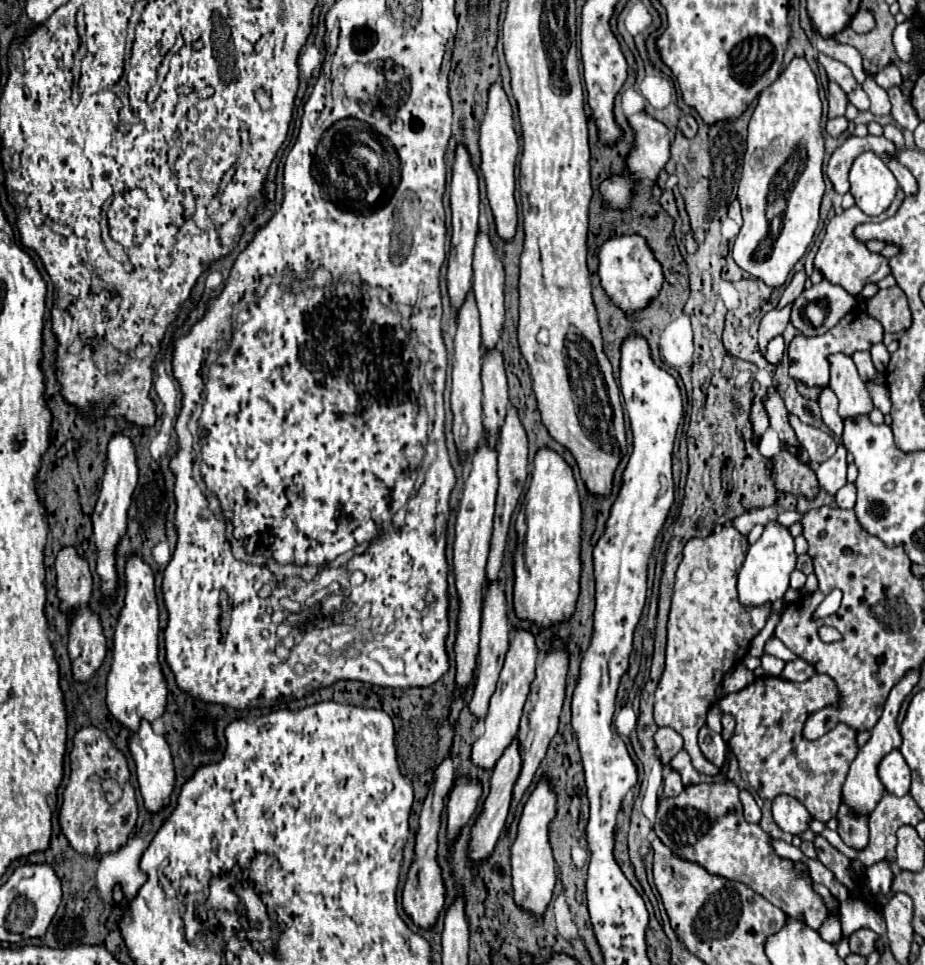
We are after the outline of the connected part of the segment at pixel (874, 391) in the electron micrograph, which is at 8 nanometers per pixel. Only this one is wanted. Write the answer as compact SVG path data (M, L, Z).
M866 382L866 388L868 388L868 394L874 402L874 406L882 412L882 414L888 414L890 412L890 398L888 398L888 386L884 382Z

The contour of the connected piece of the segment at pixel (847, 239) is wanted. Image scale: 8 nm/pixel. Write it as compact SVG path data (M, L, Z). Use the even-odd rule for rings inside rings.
M898 188L894 202L892 202L890 208L888 208L882 216L878 216L878 218L866 216L858 206L852 206L852 208L844 210L842 214L834 216L834 218L828 222L828 226L826 226L826 236L824 236L824 240L822 240L820 248L818 248L818 252L816 252L816 262L814 262L814 268L822 272L824 280L830 280L832 284L840 284L848 294L856 296L856 294L862 290L862 286L864 286L866 282L878 282L878 280L882 280L884 276L890 274L888 260L886 260L884 256L880 256L880 254L870 254L870 252L866 250L866 246L864 246L862 242L858 242L858 240L852 236L852 230L854 230L854 226L856 226L858 222L876 222L876 220L884 220L884 218L888 218L888 216L894 216L896 210L898 210L898 206L902 204L902 200L904 200L904 192Z

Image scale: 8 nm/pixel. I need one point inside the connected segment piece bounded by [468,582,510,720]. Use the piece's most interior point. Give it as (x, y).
(494, 635)

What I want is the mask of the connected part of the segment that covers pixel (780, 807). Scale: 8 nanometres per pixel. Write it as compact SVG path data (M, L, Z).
M780 794L780 798L772 800L772 816L784 832L802 834L804 830L808 830L808 810L788 794Z

